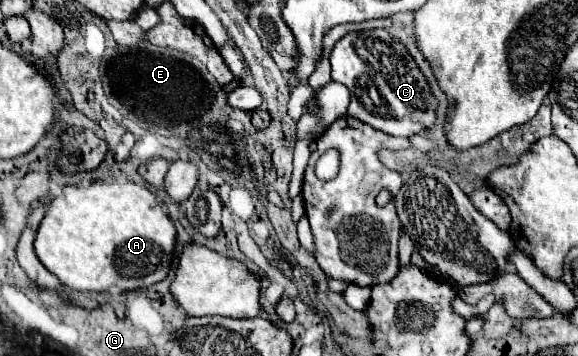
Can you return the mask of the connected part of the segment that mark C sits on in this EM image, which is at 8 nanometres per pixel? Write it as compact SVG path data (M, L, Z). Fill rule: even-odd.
M371 29L371 31L359 31L359 33L345 35L341 41L335 43L329 61L331 61L331 79L337 83L343 83L351 93L351 103L349 103L347 115L351 115L387 135L393 135L393 137L411 137L411 135L419 133L421 129L427 129L433 125L437 101L431 95L429 85L423 79L423 75L417 69L411 55L385 29Z

